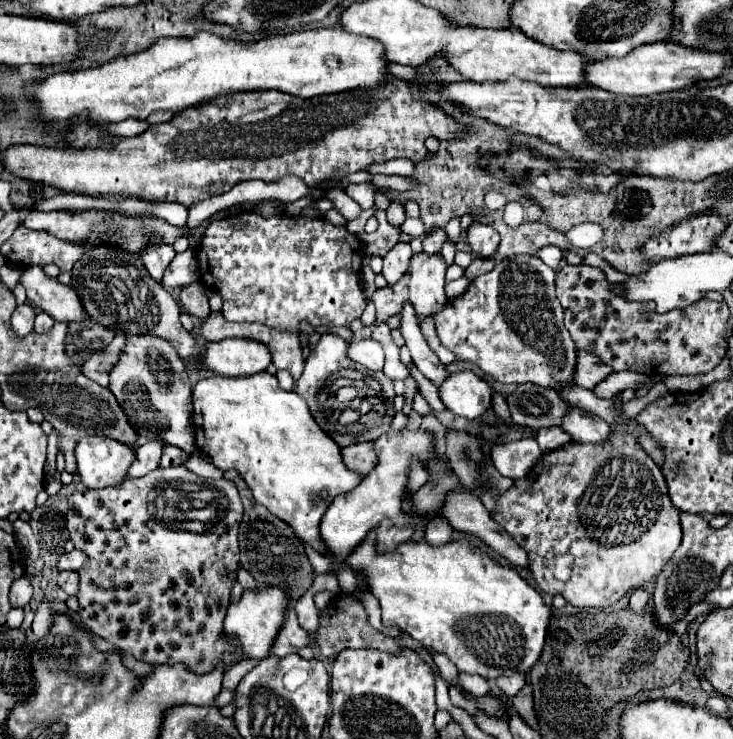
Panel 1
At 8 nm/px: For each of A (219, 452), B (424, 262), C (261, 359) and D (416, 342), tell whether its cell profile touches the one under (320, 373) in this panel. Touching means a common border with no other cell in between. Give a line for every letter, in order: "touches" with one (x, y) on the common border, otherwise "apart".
A: touches (311, 413)
B: apart
C: apart
D: apart

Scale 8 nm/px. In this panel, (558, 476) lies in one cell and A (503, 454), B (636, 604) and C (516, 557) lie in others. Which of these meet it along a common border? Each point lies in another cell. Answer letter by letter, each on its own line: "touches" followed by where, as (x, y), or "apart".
A: touches (530, 468)
B: touches (639, 586)
C: touches (511, 537)

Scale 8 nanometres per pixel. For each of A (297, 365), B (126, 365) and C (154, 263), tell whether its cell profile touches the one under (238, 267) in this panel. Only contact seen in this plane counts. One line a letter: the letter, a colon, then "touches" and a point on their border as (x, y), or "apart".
A: touches (285, 331)
B: apart
C: apart

